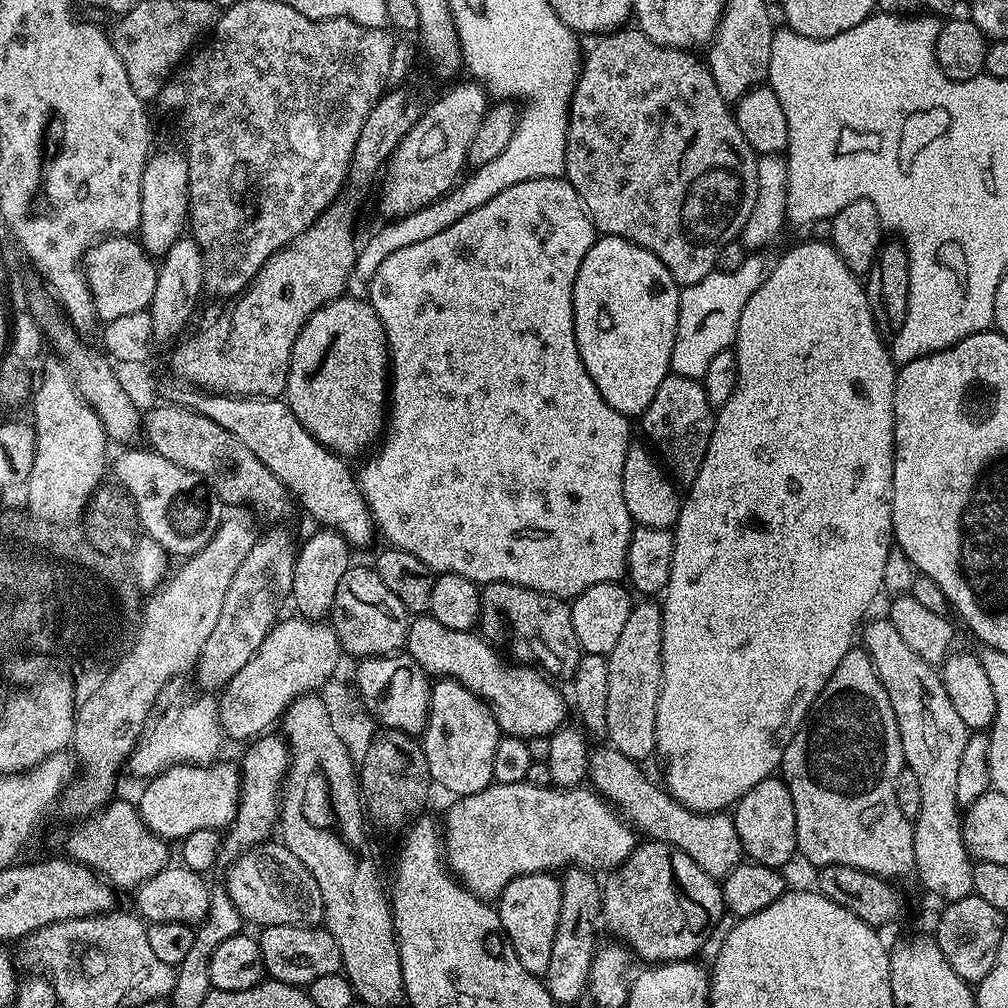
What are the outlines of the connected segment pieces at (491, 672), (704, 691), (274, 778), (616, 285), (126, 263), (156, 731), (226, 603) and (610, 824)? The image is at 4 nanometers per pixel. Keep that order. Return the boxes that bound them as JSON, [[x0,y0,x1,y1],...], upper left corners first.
[[406,614,570,741],[655,238,897,812],[222,734,288,862],[572,235,681,418],[82,235,157,322],[127,695,226,778],[194,528,298,690],[442,782,638,902]]

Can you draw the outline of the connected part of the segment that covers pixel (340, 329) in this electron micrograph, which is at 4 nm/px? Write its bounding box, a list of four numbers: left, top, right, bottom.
[286,294,390,458]

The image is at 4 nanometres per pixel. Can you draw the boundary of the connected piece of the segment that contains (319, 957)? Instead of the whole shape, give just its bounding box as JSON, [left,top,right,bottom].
[258,924,341,986]

